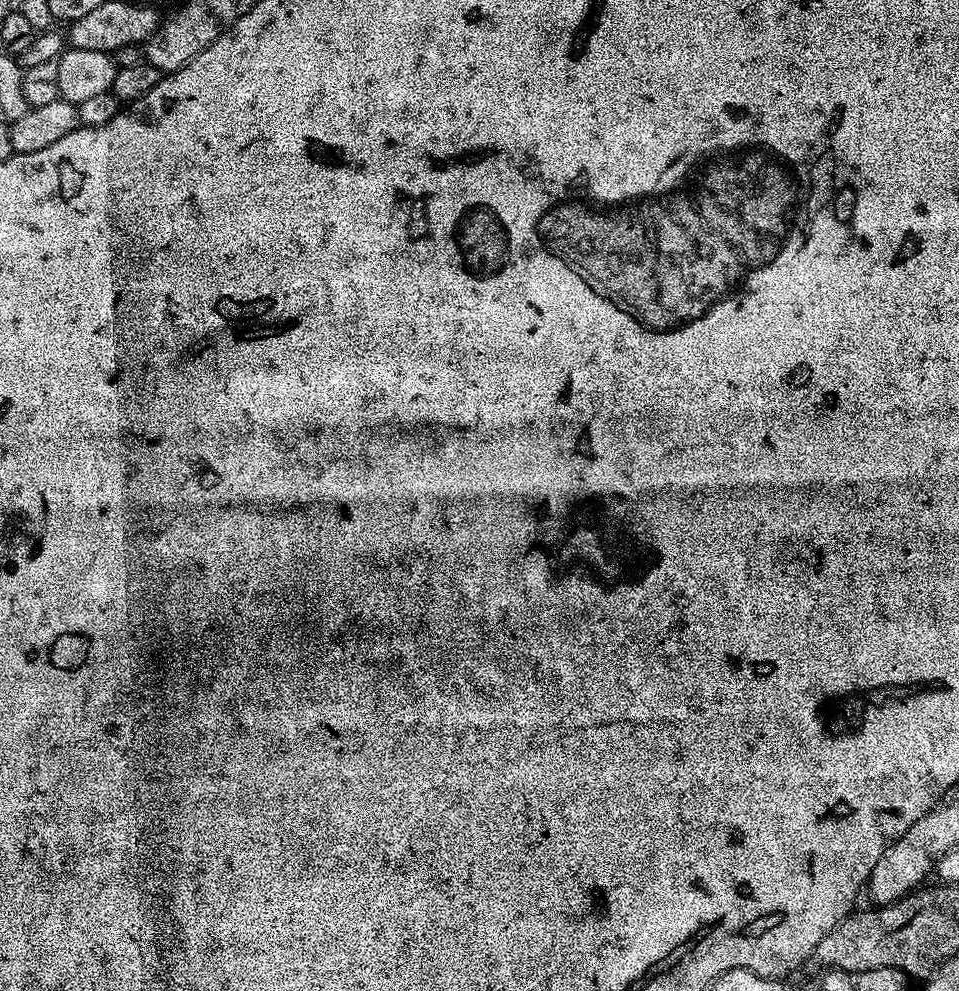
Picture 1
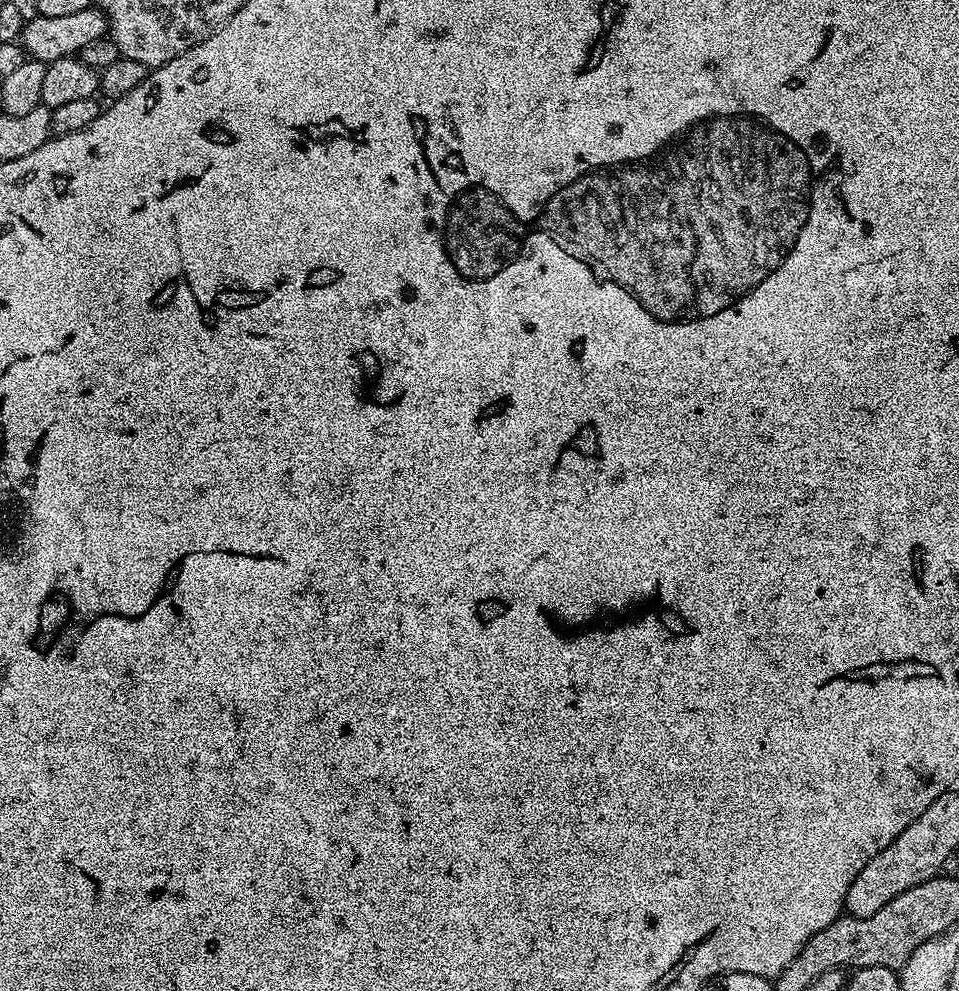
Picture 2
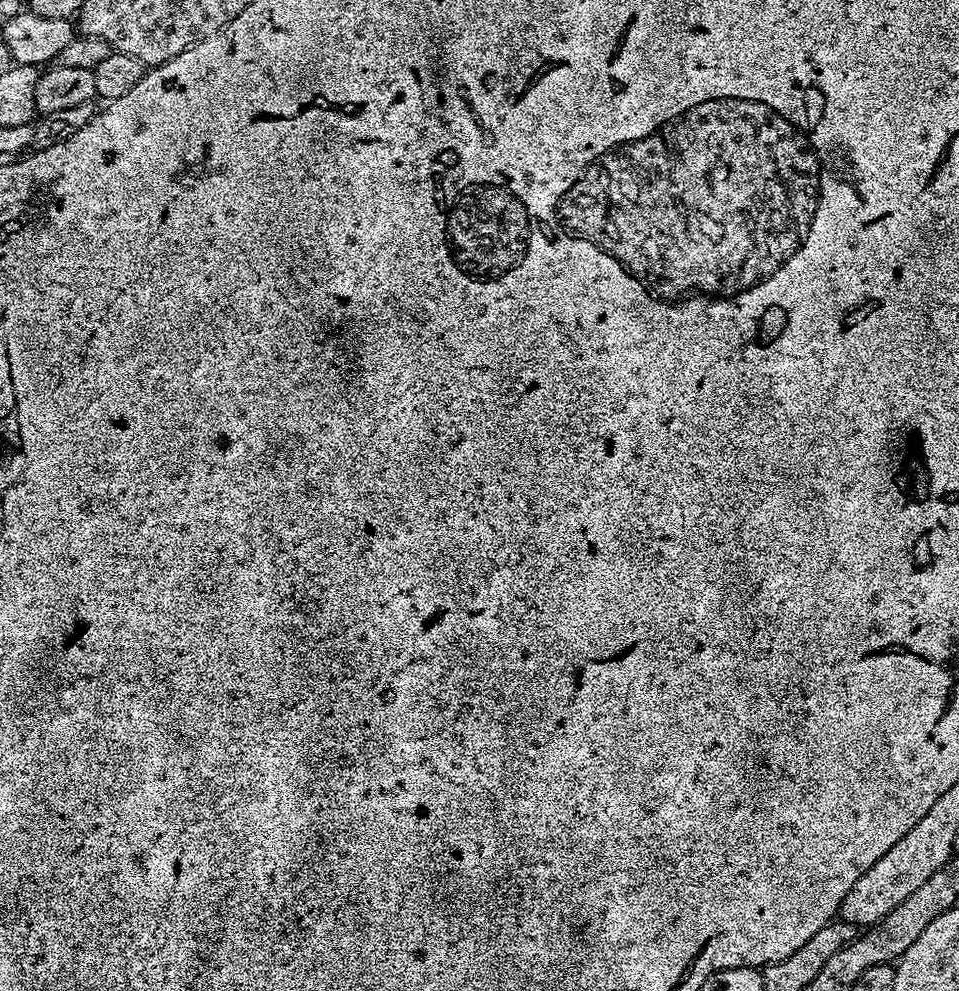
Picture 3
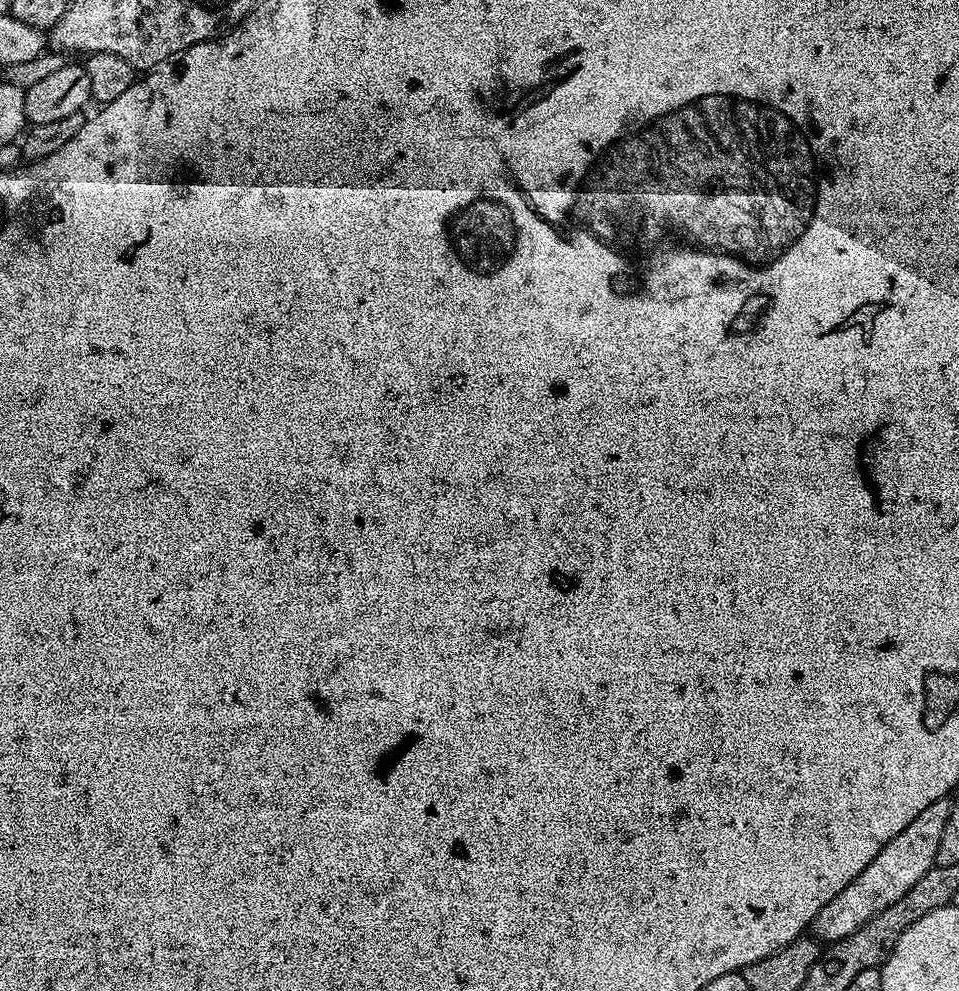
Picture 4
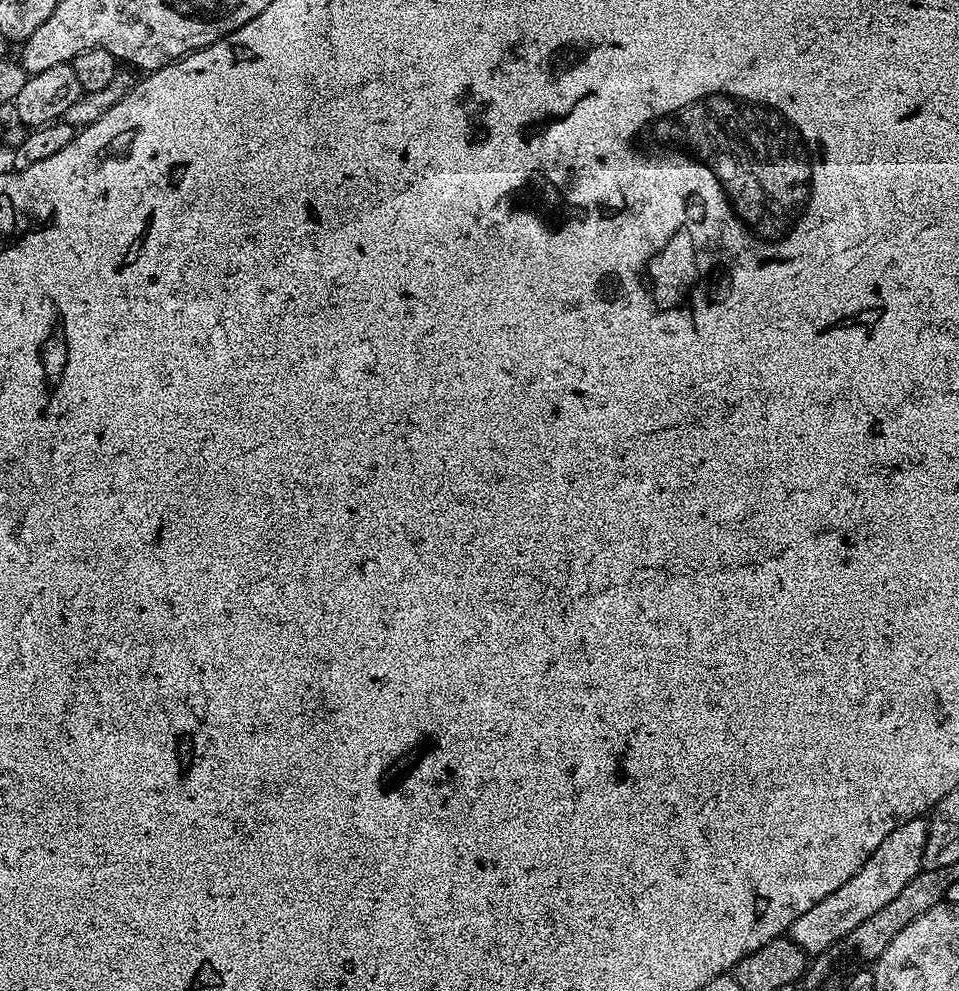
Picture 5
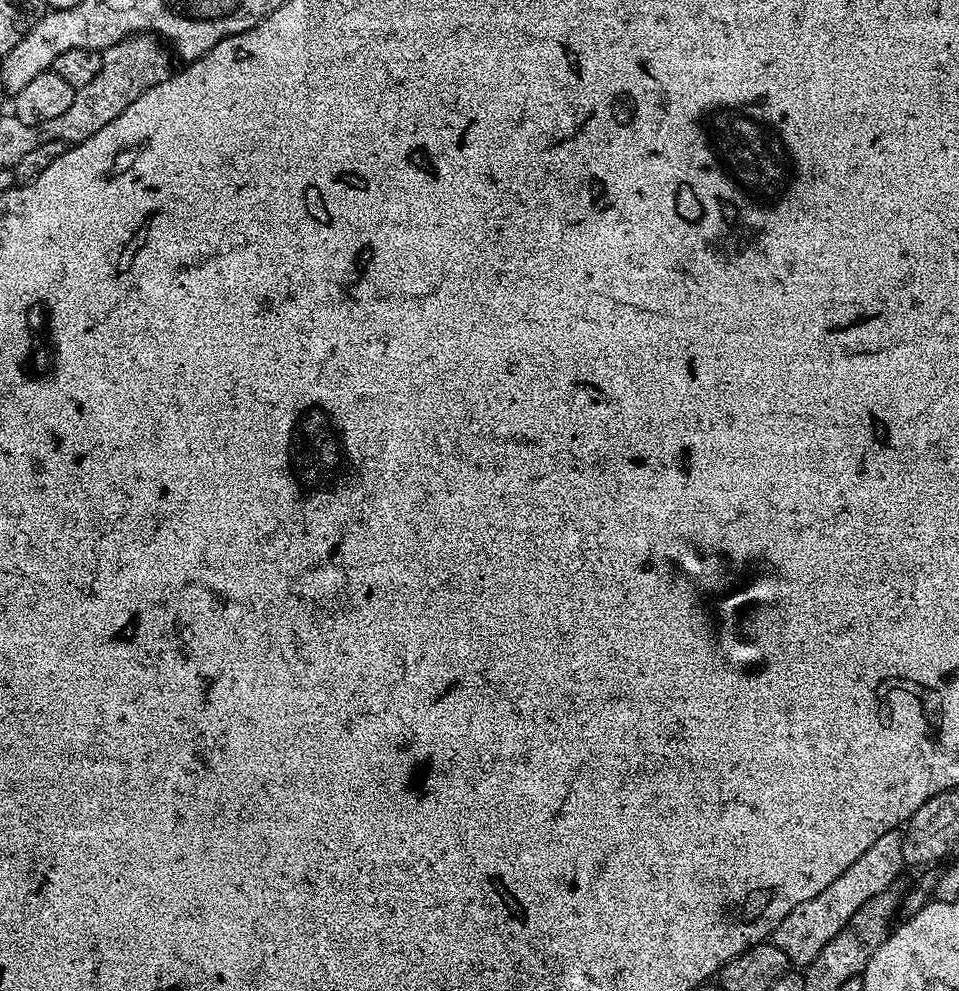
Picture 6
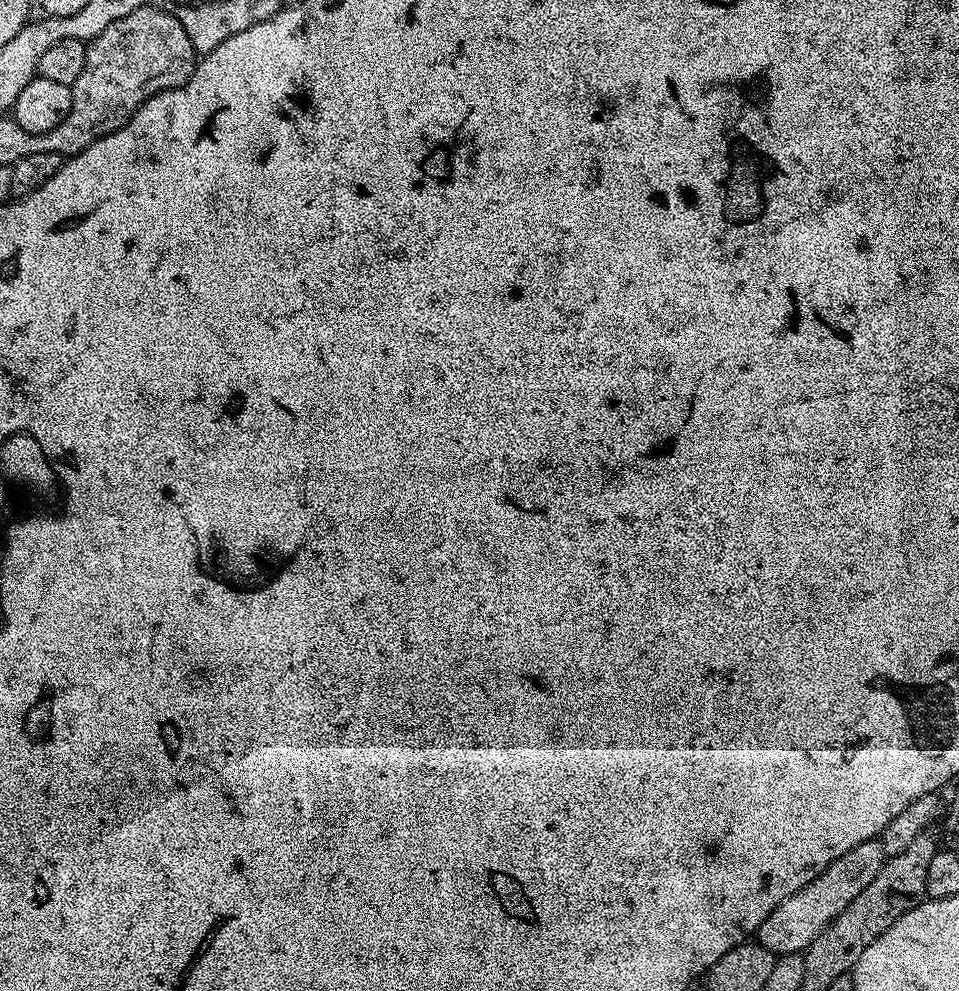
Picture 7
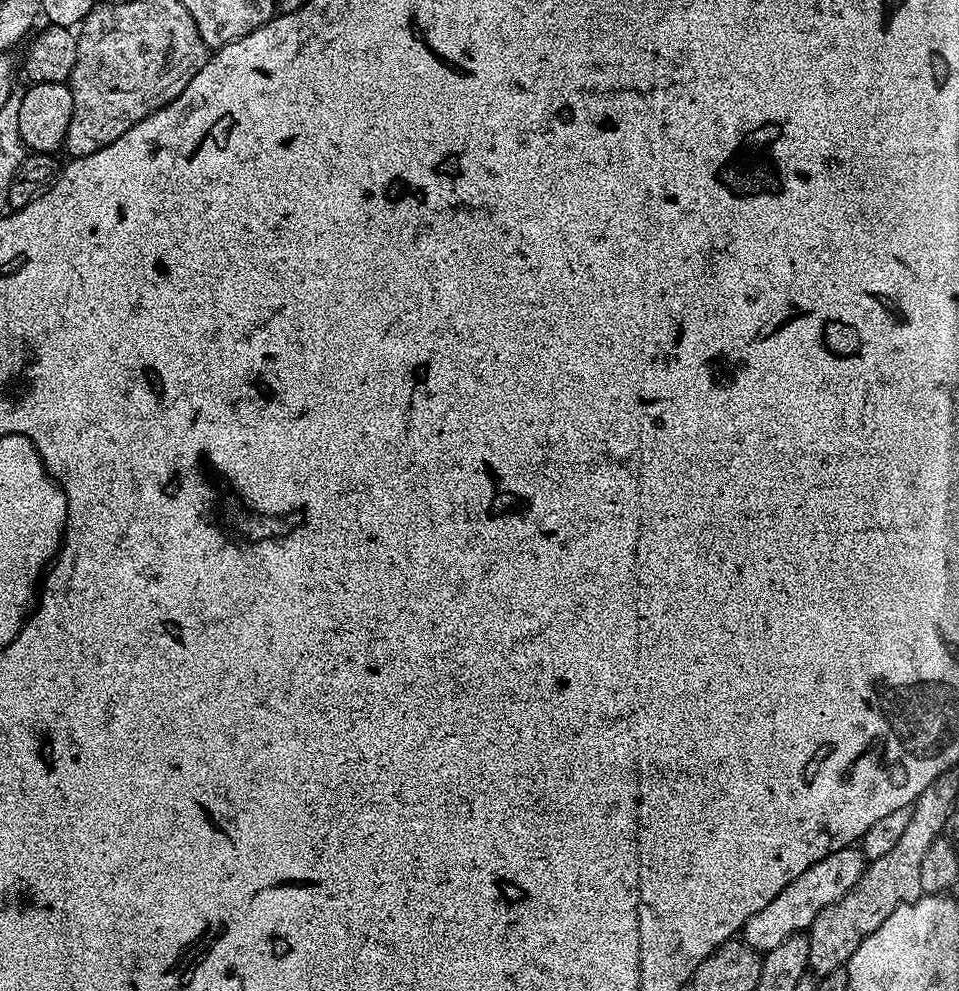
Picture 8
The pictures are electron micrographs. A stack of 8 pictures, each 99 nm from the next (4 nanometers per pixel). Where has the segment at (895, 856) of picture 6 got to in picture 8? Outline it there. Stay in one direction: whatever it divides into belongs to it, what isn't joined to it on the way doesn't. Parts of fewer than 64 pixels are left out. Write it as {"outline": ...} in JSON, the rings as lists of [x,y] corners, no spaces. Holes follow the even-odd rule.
{"outline":[[[859,847],[843,848],[834,850],[834,854],[826,854],[826,858],[814,862],[810,870],[802,870],[802,874],[798,874],[798,878],[794,878],[794,882],[790,882],[790,886],[786,886],[782,894],[774,898],[774,902],[766,902],[765,908],[758,910],[758,914],[754,914],[744,923],[744,943],[755,952],[763,954],[774,950],[774,946],[779,946],[781,942],[786,942],[786,938],[811,928],[814,918],[818,918],[818,914],[826,910],[826,906],[838,902],[838,898],[845,896],[854,886],[854,882],[862,878],[865,867],[864,854]]]}

